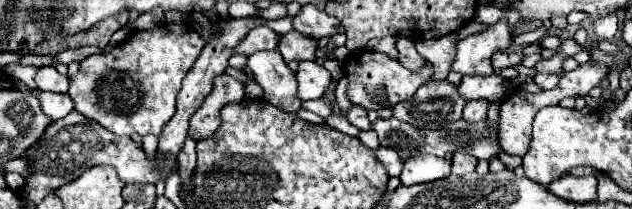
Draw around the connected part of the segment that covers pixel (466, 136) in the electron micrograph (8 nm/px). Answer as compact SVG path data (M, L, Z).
M387 118L387 120L373 122L371 128L377 132L381 146L393 148L403 160L407 160L411 156L417 156L417 154L445 156L445 154L453 154L455 150L463 150L467 154L473 154L477 160L489 160L489 158L499 156L503 152L501 146L499 146L499 140L497 140L499 124L491 126L489 118L485 118L479 126L467 126L467 122L463 122L463 118L461 118L457 122L451 122L451 126L445 126L445 130L419 130L419 128L413 128L407 122L397 120L397 118Z

